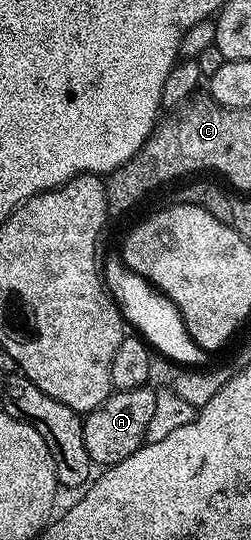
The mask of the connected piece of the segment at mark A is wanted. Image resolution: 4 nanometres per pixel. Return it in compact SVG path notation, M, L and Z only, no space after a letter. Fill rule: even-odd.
M149 386L114 391L95 411L85 412L82 420L84 449L88 449L91 464L105 469L132 457L147 442L154 414L158 411L158 399Z

